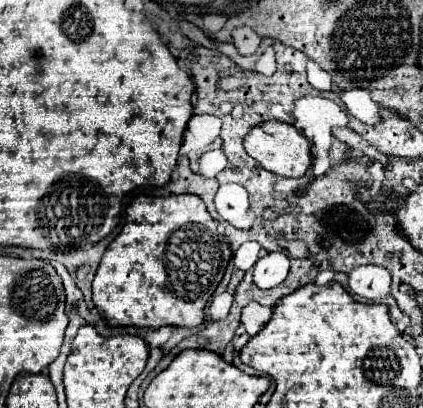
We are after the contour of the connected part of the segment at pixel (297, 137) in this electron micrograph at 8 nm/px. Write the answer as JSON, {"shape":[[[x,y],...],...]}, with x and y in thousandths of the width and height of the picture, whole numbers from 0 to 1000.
{"shape":[[[626,297],[612,311],[598,311],[579,336],[579,370],[608,390],[631,419],[669,434],[716,434],[740,404],[740,355],[735,346],[697,311],[660,297]]]}

